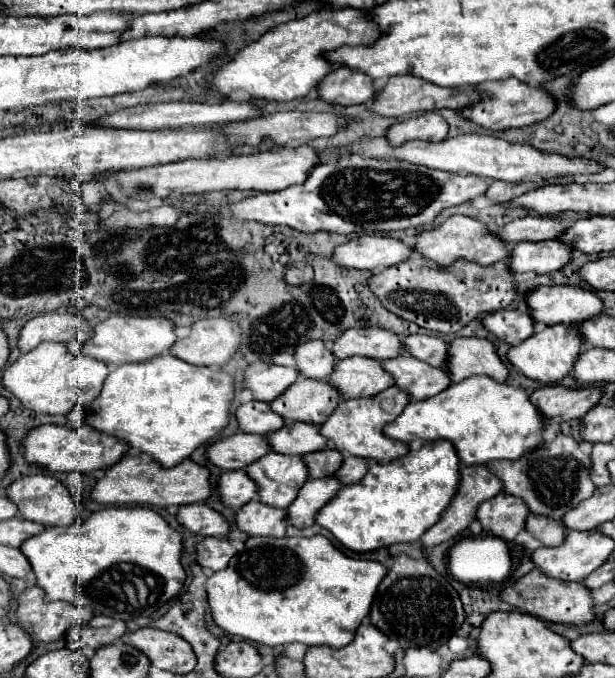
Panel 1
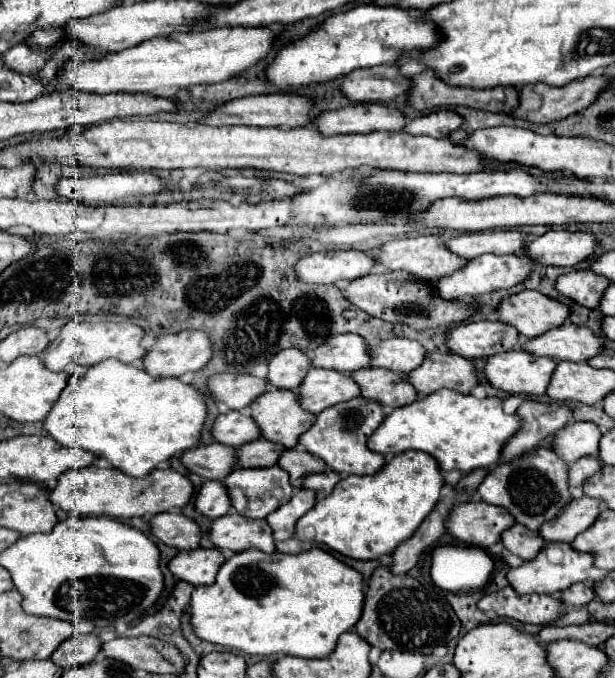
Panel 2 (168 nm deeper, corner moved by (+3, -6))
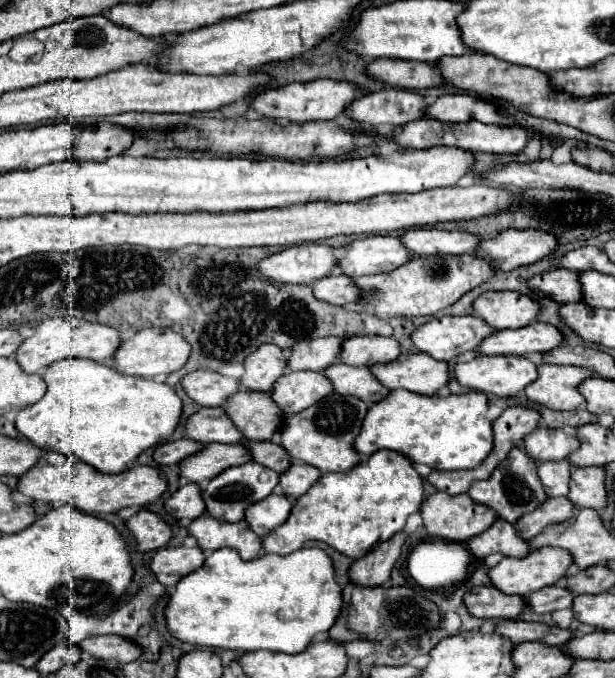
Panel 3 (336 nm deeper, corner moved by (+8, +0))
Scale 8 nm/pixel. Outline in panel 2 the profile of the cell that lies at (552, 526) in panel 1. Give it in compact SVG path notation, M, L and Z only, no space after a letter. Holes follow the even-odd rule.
M514 524L512 528L508 528L502 534L502 544L512 554L522 556L524 560L532 560L542 550L544 540L542 540L542 536L536 530L528 530L522 524Z

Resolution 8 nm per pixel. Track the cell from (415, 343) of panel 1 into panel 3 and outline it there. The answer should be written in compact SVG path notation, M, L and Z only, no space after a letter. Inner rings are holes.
M355 336L341 344L337 360L375 360L375 362L347 362L349 366L373 366L393 362L401 354L399 342L383 336Z

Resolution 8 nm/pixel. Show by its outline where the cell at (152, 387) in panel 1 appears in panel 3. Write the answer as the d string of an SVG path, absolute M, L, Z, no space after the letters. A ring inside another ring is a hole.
M93 360L53 362L45 368L43 380L47 384L45 396L39 402L25 406L17 412L15 428L25 438L29 438L33 446L83 460L85 464L93 466L95 470L101 470L103 474L123 472L127 466L135 462L135 458L143 450L167 442L181 418L183 404L171 386L137 376L121 376L115 374L113 368L107 368Z

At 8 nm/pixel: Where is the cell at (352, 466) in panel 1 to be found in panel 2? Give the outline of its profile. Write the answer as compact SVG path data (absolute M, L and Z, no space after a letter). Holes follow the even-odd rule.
M322 472L322 474L314 474L314 476L308 476L304 480L304 488L314 488L322 494L330 494L334 490L334 486L340 482L340 474L338 472Z

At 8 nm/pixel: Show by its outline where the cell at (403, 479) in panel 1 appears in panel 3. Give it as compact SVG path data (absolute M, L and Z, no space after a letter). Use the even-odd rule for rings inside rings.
M377 450L377 454L371 454L369 458L363 458L353 470L341 472L341 474L323 474L301 498L295 500L289 518L277 526L273 532L269 532L263 538L263 552L265 554L279 554L287 556L295 550L299 550L305 542L325 542L337 552L345 554L351 560L357 560L365 556L373 546L389 540L393 534L401 532L405 528L405 522L409 514L417 512L423 502L423 480L413 470L411 462L405 462L401 454L393 454L391 450Z

